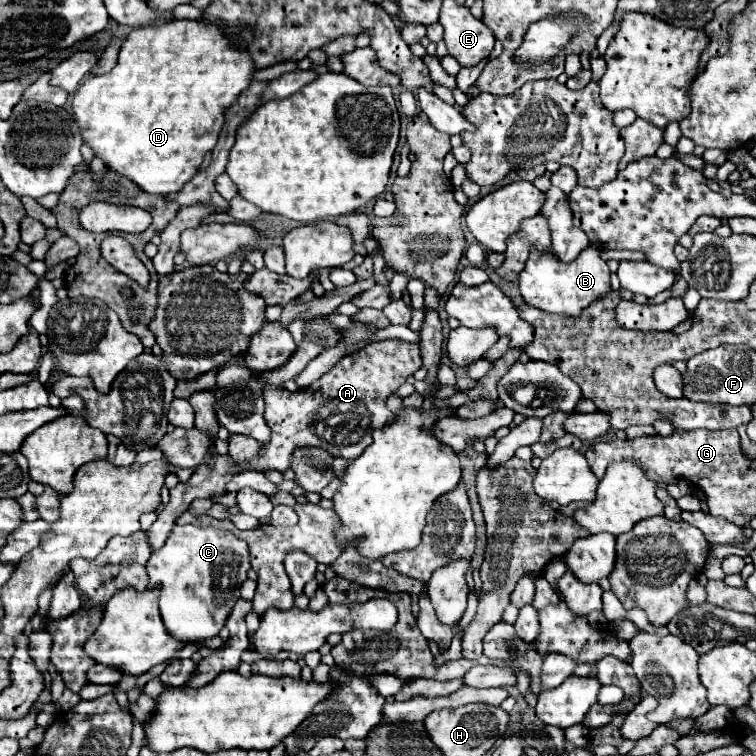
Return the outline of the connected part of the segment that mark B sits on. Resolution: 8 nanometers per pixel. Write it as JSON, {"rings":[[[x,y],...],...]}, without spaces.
{"rings":[[[592,245],[584,249],[584,253],[580,253],[580,257],[570,265],[560,265],[554,253],[532,253],[524,273],[520,273],[520,293],[524,301],[536,309],[556,315],[578,317],[582,309],[604,299],[610,291],[610,269],[606,261],[600,259],[600,251]]]}

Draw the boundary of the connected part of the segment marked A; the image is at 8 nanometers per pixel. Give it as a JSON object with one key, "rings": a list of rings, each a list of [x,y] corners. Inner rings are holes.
{"rings":[[[386,339],[380,343],[370,343],[358,353],[350,357],[342,357],[322,379],[314,381],[308,389],[302,391],[286,391],[280,385],[266,385],[264,387],[264,399],[266,399],[266,411],[264,419],[266,425],[270,427],[270,441],[262,445],[260,455],[248,463],[238,463],[234,461],[234,473],[242,473],[248,469],[256,471],[286,471],[288,461],[292,459],[292,449],[300,445],[322,445],[332,453],[332,457],[344,457],[346,461],[354,459],[360,455],[370,443],[372,443],[372,431],[391,424],[395,415],[388,411],[386,399],[398,391],[398,387],[416,371],[422,367],[422,357],[420,349],[416,343],[406,343],[400,339]]]}

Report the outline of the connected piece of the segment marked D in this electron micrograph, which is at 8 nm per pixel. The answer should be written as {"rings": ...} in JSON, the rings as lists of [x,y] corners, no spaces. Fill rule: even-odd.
{"rings":[[[190,19],[154,23],[130,31],[122,43],[118,63],[108,75],[86,77],[72,99],[72,111],[84,143],[90,145],[108,169],[146,193],[168,195],[180,191],[200,171],[204,155],[218,141],[226,109],[250,87],[254,71],[248,53],[232,47],[216,25]]]}

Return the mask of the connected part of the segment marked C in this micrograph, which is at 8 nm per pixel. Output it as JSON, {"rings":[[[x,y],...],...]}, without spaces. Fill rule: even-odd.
{"rings":[[[174,525],[164,547],[154,551],[146,563],[148,589],[154,585],[160,587],[160,615],[170,637],[186,645],[202,643],[206,639],[216,637],[222,631],[234,603],[240,599],[240,585],[244,583],[248,569],[250,569],[248,545],[236,539],[232,533],[216,529],[216,527]]]}

